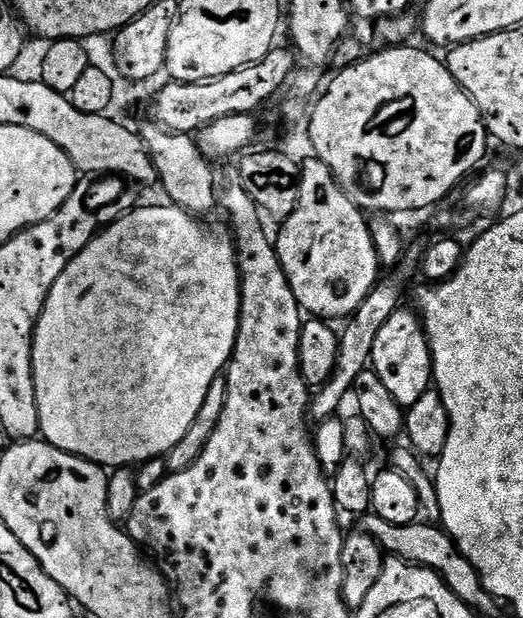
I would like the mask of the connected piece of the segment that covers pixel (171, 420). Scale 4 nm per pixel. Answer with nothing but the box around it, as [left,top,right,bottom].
[32,208,240,470]

